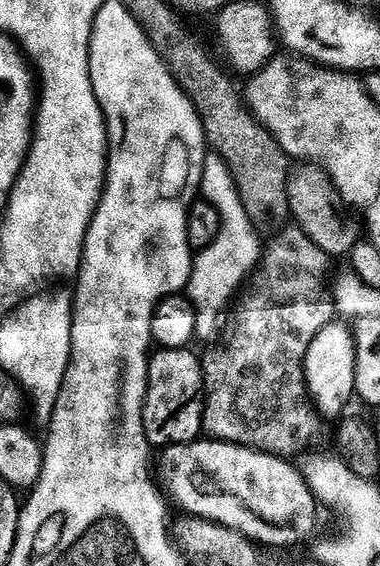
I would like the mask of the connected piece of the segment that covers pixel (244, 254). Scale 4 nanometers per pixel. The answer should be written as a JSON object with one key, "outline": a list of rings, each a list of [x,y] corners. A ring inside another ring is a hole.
{"outline":[[[222,231],[218,237],[196,254],[193,273],[187,288],[187,297],[197,315],[198,338],[209,341],[221,325],[221,312],[242,292],[241,284],[250,280],[251,274],[263,261],[263,241],[253,233],[229,233]]]}

